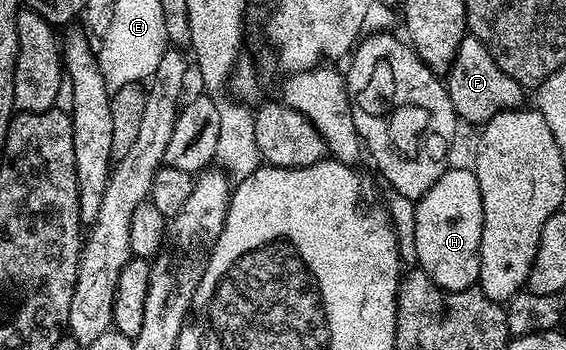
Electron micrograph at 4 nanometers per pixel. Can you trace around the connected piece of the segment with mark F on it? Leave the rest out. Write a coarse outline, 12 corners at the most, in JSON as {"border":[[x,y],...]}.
{"border":[[465,36],[446,75],[461,123],[523,107],[525,87]]}

